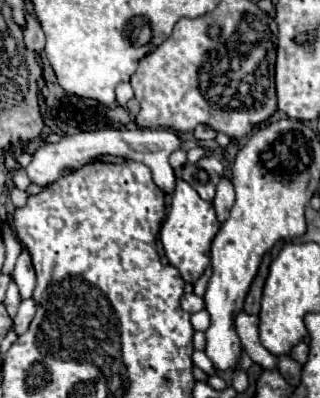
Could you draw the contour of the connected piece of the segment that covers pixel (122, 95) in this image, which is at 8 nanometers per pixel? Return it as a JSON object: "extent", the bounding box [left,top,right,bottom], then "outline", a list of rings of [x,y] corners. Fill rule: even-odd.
{"extent":[117,82,133,108],"outline":[[[121,82],[121,84],[117,86],[117,104],[125,108],[125,104],[127,104],[131,98],[133,98],[133,88],[131,88],[131,84],[129,84],[129,82]]]}

